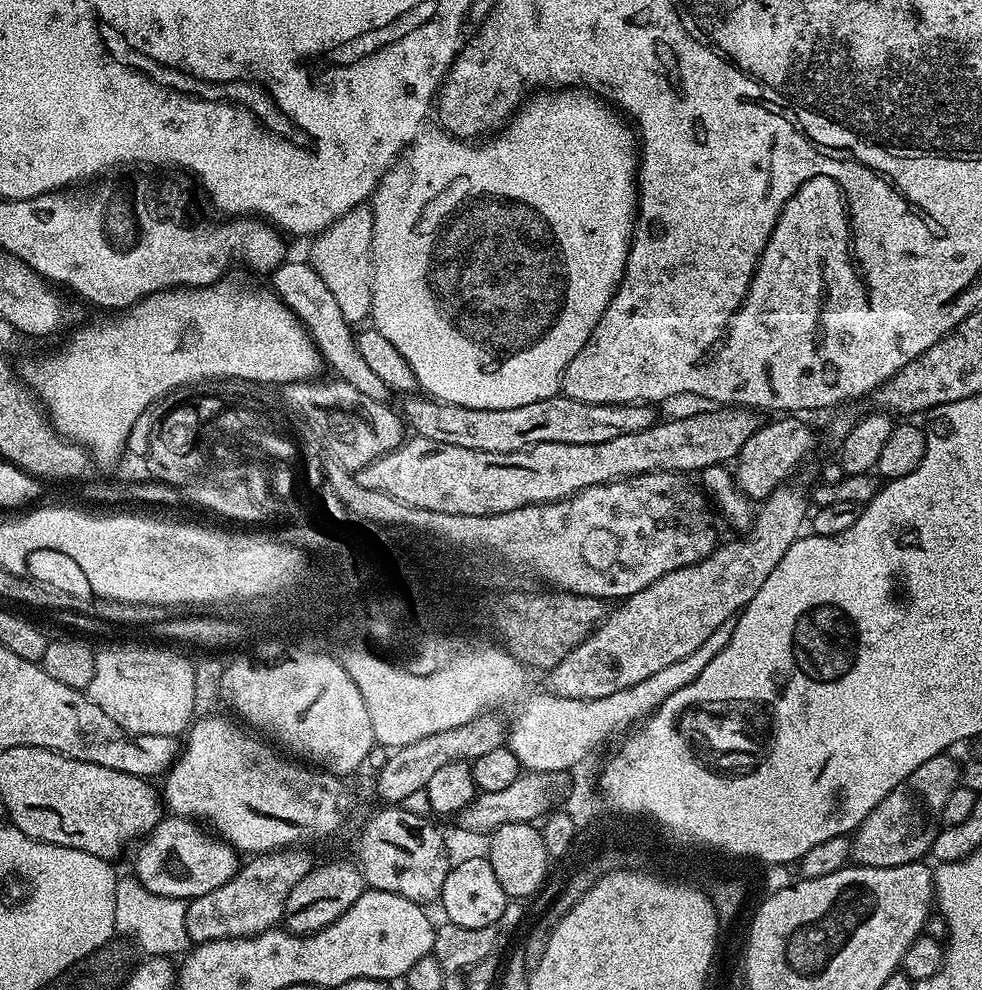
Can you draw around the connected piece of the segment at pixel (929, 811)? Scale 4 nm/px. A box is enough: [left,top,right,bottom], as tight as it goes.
[851,754,961,866]

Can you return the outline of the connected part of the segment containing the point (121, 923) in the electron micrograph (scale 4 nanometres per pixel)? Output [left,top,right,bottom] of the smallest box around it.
[115,877,191,955]

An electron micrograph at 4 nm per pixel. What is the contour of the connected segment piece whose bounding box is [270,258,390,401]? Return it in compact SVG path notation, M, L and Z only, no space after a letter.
M285 259L284 263L272 271L271 291L275 292L276 297L300 319L300 323L308 331L308 337L315 342L316 349L320 351L321 361L327 367L328 364L332 367L331 375L335 379L345 380L350 386L354 386L354 390L366 394L366 398L387 401L390 389L382 382L382 378L378 378L378 374L371 372L370 366L366 366L356 345L353 325L347 324L342 318L342 310L334 294L330 294L326 282L322 282L318 275L318 270L314 270L311 264L303 259L300 260Z

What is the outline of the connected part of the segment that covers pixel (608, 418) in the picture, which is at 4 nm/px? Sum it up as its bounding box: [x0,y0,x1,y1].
[402,394,658,454]

